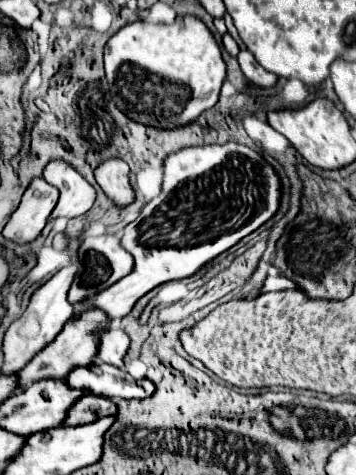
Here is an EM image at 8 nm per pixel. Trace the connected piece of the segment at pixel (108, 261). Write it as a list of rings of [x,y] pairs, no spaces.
[[[104,234],[104,236],[96,236],[96,238],[84,238],[84,242],[80,244],[80,272],[76,274],[72,286],[70,286],[70,292],[68,292],[68,302],[72,306],[78,306],[82,304],[82,300],[88,300],[92,296],[96,296],[98,292],[110,288],[112,284],[116,284],[120,278],[128,276],[134,268],[134,258],[122,248],[120,244],[120,238],[118,236],[112,236],[112,234]]]

